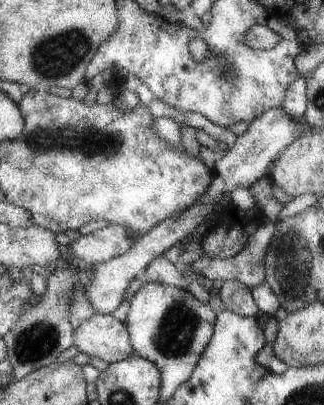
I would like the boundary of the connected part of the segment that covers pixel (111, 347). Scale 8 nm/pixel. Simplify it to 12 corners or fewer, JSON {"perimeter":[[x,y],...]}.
{"perimeter":[[95,314],[73,329],[71,351],[107,363],[134,354],[126,327]]}

